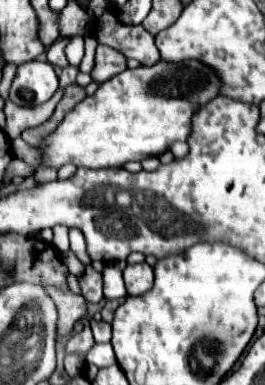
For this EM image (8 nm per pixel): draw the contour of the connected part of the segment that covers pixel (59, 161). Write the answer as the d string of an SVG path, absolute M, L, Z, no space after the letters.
M159 60L153 66L125 70L99 84L93 96L87 96L67 114L67 120L41 146L45 152L43 166L61 168L71 162L85 168L111 168L125 166L131 160L141 162L149 156L161 156L171 144L189 140L193 116L217 96L221 96L221 78L199 60Z

